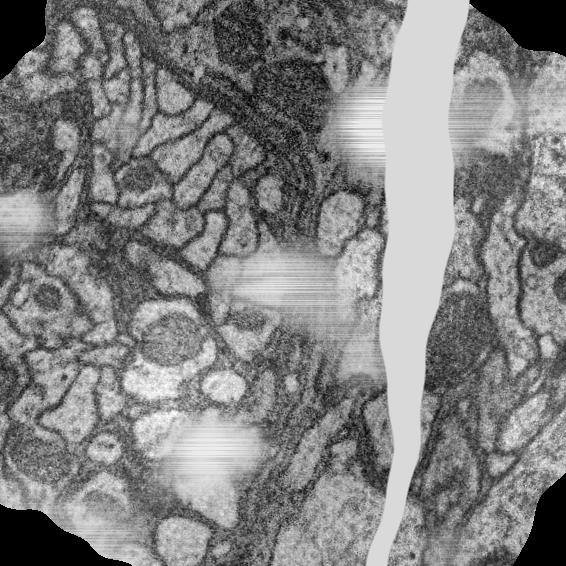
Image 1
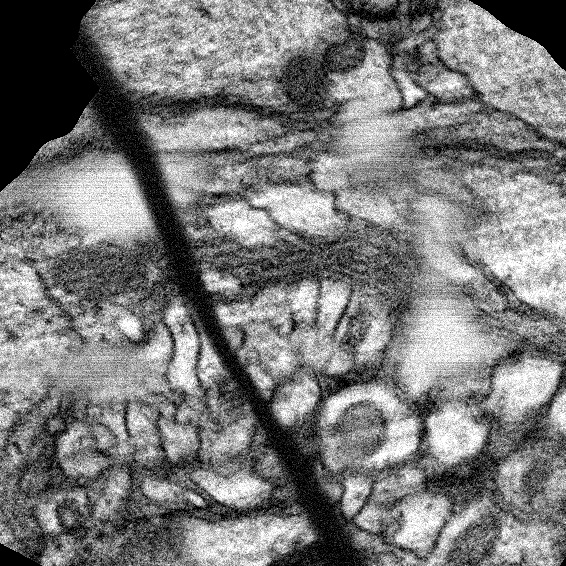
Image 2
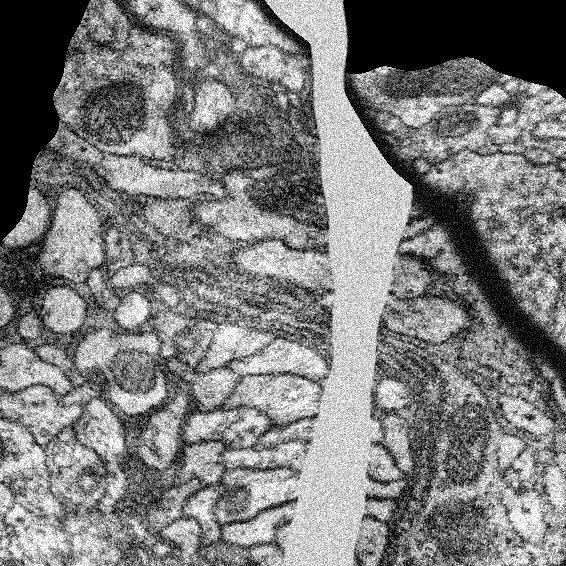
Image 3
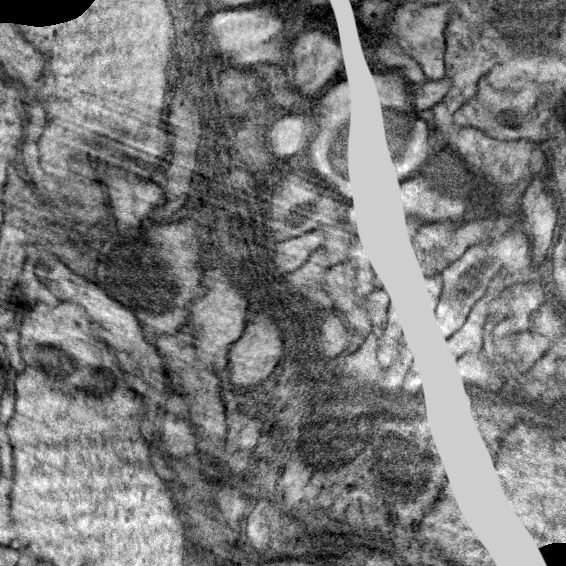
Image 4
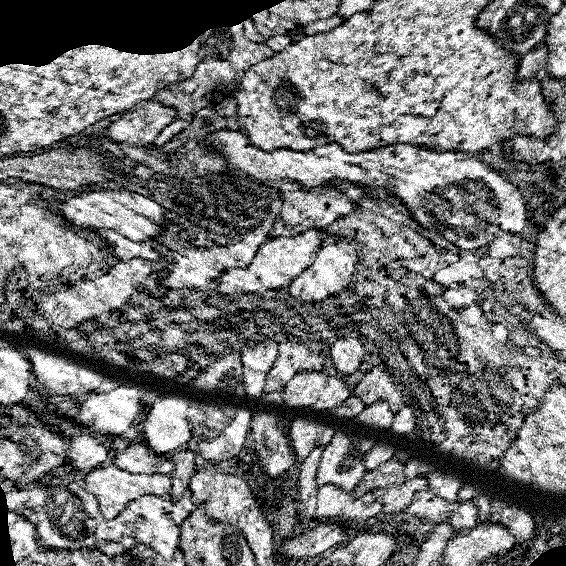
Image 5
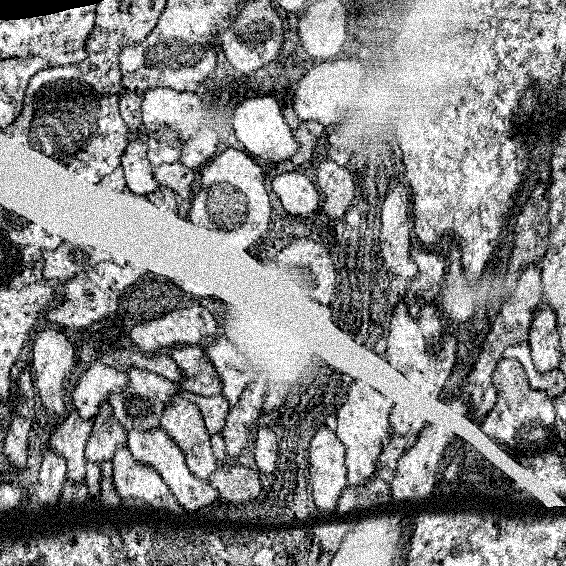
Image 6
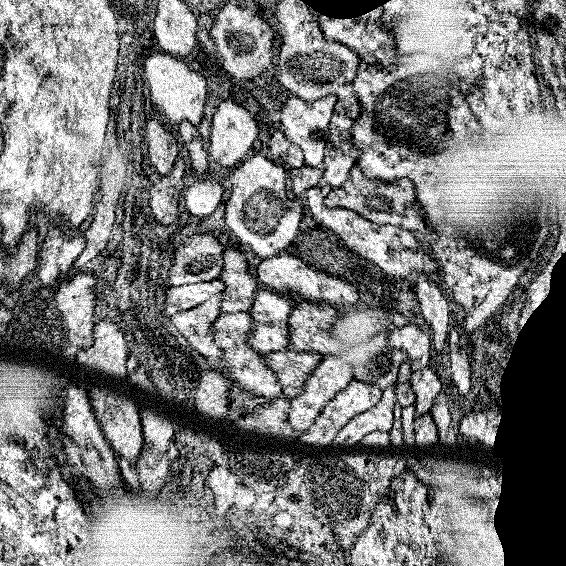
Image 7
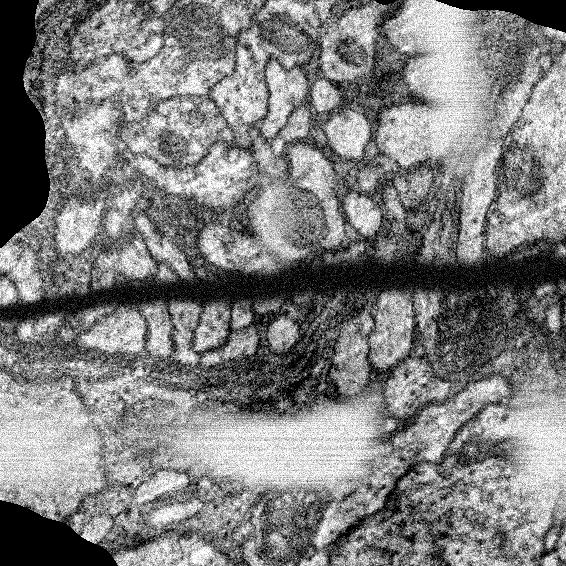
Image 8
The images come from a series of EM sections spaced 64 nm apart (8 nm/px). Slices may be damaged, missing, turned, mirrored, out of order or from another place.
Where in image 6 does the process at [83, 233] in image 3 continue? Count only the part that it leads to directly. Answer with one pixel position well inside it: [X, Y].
[329, 90]

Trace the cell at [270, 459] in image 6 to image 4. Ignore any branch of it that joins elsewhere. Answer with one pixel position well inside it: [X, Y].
[334, 339]

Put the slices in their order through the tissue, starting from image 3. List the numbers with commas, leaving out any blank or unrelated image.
3, 8, 5, 1, 4, 7, 2, 6

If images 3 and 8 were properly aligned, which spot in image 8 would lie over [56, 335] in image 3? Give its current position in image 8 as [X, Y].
[315, 122]

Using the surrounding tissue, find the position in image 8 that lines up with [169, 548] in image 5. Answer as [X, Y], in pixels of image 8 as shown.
[223, 96]

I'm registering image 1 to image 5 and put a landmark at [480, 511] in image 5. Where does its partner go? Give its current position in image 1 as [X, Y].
[86, 58]

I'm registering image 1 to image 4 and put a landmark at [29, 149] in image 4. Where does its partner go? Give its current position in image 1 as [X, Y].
[469, 500]

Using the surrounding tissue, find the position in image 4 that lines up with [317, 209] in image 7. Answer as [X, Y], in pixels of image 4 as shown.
[443, 128]

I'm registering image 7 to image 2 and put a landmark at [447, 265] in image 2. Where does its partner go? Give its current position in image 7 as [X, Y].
[99, 231]

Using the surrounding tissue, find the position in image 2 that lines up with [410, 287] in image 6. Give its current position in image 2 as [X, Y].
[413, 219]

